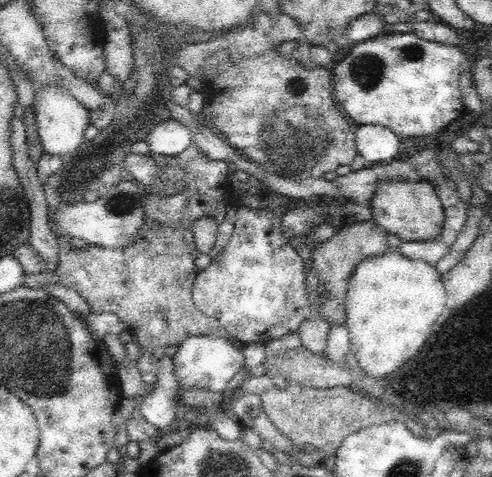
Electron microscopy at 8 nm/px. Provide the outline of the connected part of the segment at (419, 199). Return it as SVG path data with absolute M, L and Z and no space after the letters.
M382 179L373 192L369 205L372 219L389 234L397 234L402 241L434 240L442 232L445 214L441 200L431 179L392 181Z

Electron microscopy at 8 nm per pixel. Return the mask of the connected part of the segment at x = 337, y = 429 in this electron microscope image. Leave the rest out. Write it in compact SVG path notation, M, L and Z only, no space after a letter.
M288 380L286 388L276 386L265 390L261 395L263 410L270 421L282 435L292 441L292 445L300 452L305 444L314 446L315 450L323 450L326 454L336 454L342 440L346 436L358 432L361 428L382 424L382 414L384 414L384 404L380 404L380 416L376 412L374 418L368 414L368 406L372 404L370 398L358 396L356 390L352 392L349 388L312 388L302 387L302 385Z

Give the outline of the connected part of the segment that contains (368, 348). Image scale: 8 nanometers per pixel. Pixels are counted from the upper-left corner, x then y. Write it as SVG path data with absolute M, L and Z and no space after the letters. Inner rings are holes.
M396 250L368 257L349 281L345 326L359 367L375 379L390 378L428 340L430 328L446 312L446 290L435 265L411 260Z

